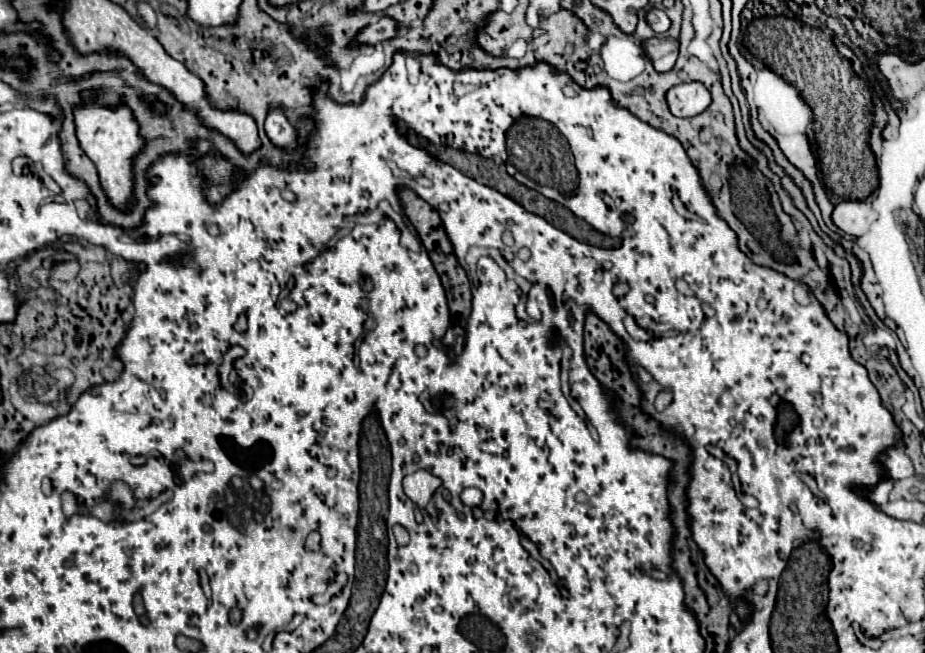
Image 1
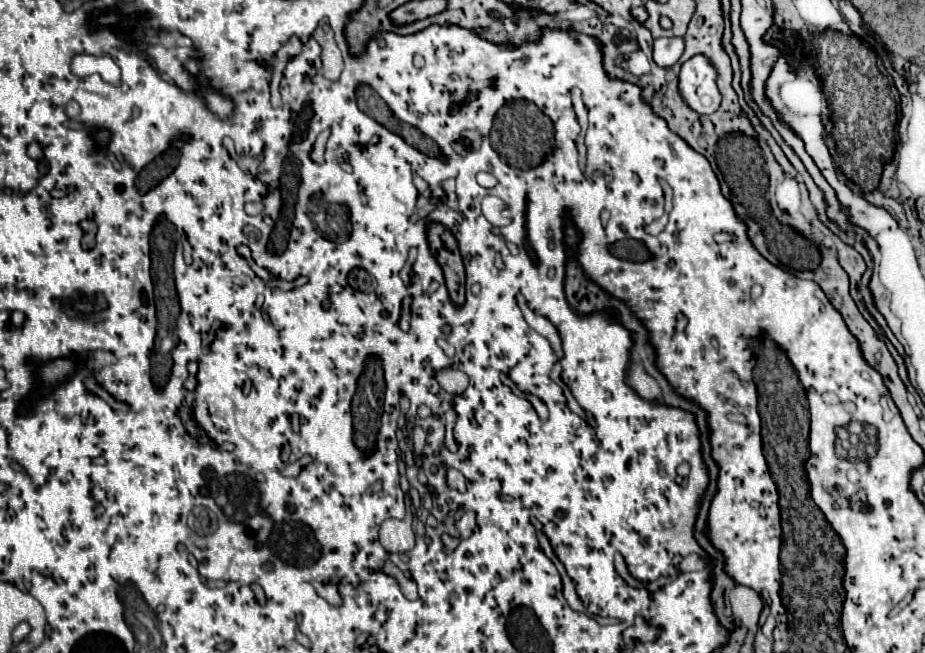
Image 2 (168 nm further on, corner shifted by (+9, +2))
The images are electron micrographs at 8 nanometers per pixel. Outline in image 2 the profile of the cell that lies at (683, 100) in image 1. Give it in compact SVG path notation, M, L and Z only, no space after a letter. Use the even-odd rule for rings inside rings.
M696 54L686 60L680 70L680 94L688 106L700 114L712 114L720 108L722 94L716 84L716 66L704 56Z

